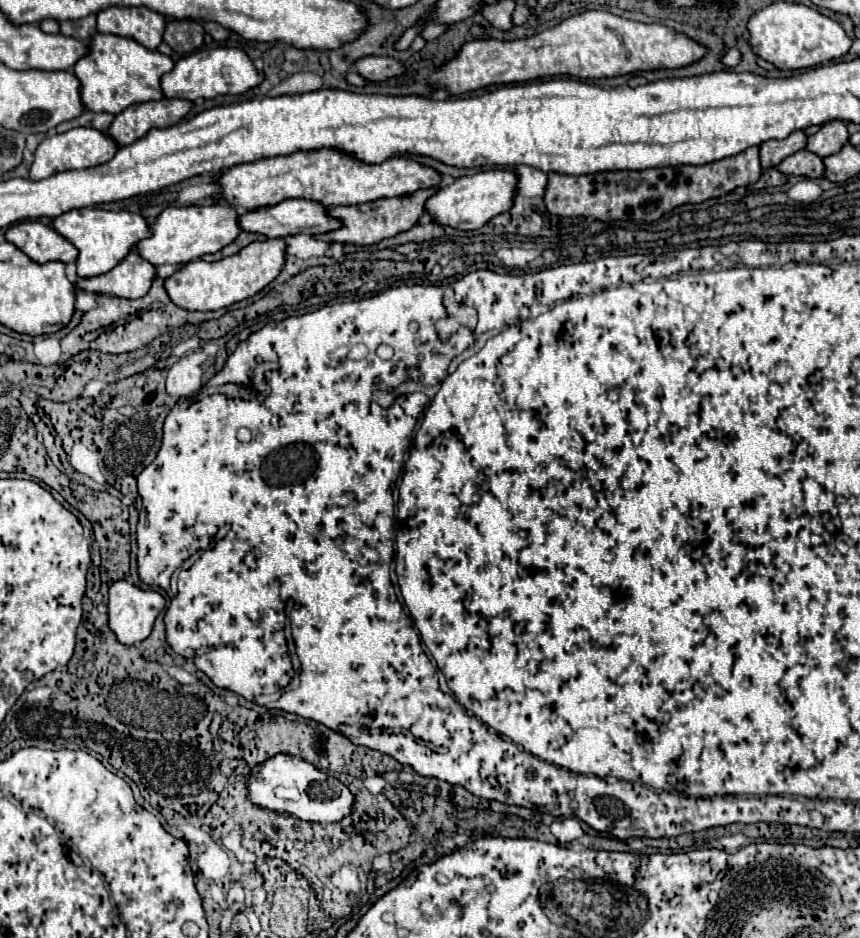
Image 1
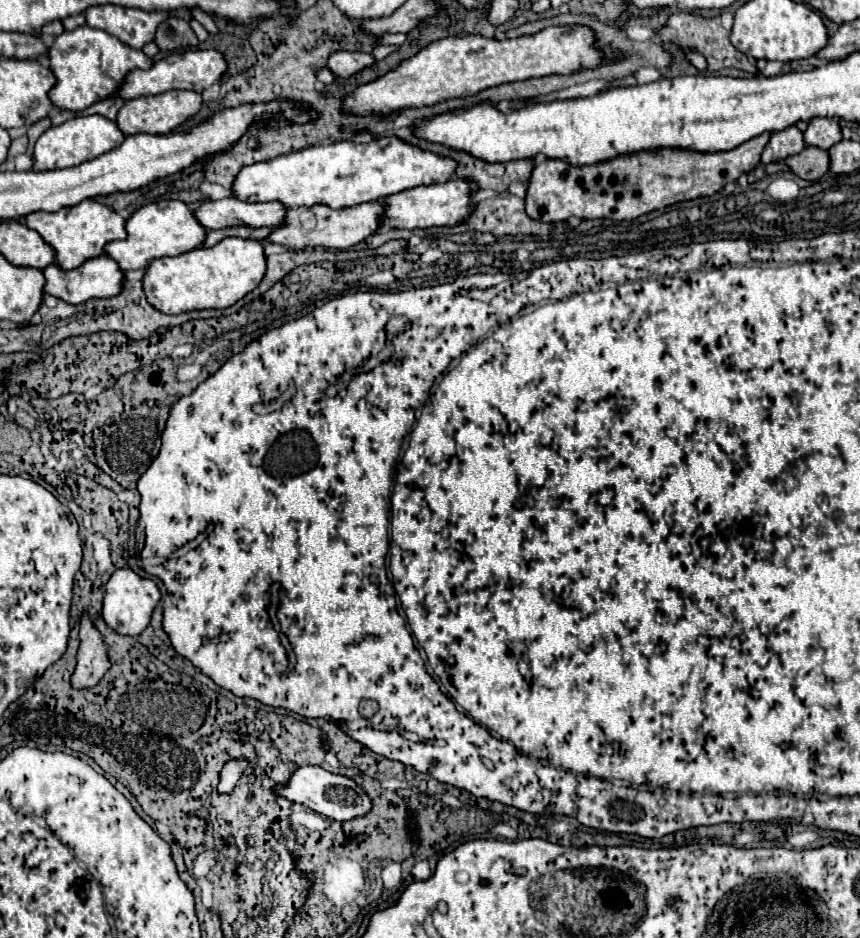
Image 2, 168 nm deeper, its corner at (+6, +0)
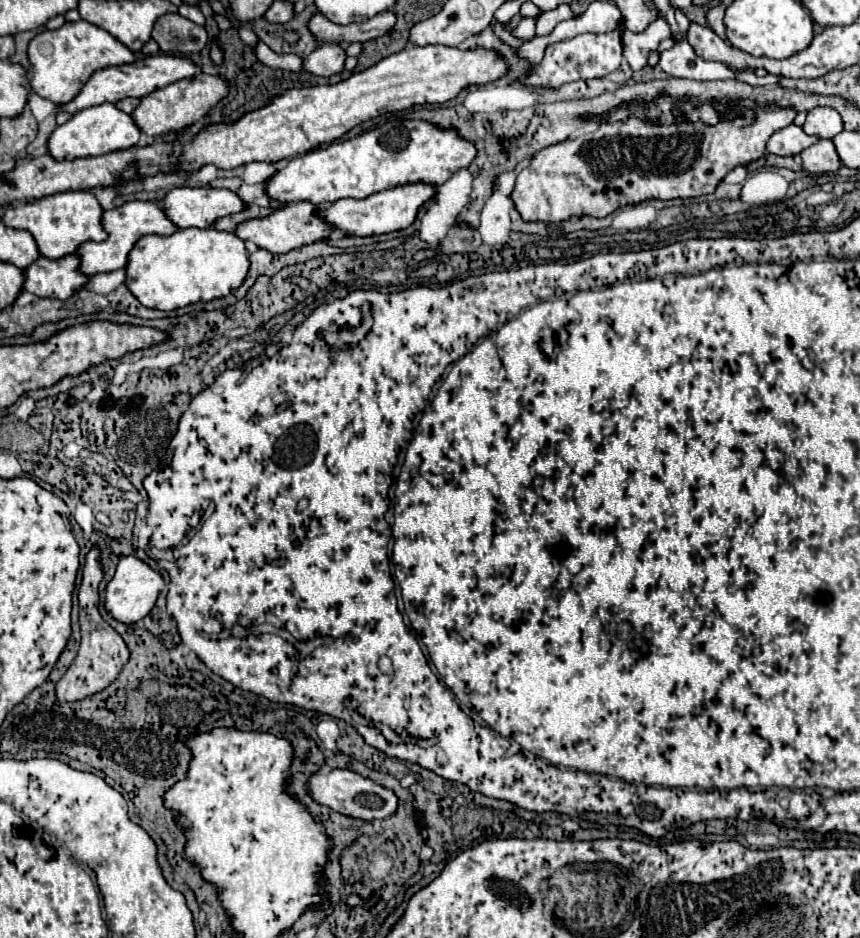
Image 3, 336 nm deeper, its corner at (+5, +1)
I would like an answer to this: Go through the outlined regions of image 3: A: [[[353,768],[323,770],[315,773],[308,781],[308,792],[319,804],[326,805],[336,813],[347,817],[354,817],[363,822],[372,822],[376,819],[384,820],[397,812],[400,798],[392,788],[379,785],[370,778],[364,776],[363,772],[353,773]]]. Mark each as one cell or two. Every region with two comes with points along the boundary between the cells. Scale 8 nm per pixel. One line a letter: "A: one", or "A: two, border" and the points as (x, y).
A: one

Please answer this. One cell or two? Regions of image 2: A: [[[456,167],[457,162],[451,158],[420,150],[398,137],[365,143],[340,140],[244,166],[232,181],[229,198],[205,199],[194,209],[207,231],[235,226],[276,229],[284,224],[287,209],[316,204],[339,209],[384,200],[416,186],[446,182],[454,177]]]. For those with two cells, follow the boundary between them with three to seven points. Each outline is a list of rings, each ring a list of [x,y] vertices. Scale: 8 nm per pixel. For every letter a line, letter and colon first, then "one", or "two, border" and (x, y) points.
A: two, border (232, 194), (243, 201), (281, 201), (287, 208)

